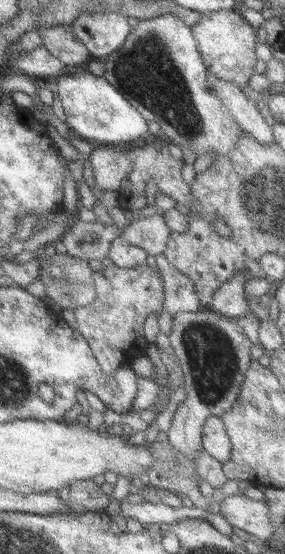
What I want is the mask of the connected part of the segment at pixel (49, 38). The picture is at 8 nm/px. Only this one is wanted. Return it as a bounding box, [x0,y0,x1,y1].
[43,27,92,68]

